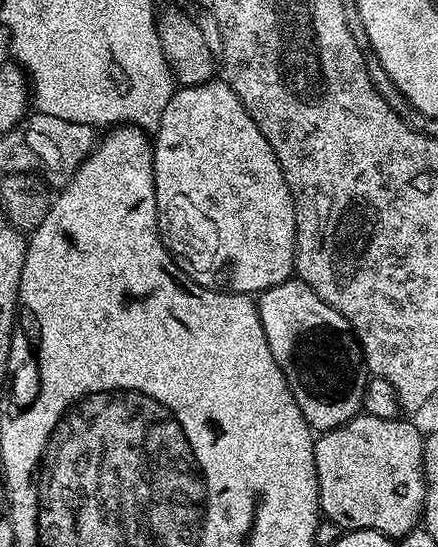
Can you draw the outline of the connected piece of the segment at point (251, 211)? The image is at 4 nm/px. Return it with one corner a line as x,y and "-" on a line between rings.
214,80
198,86
182,86
174,89
167,108
163,108
163,120
156,128
152,144
157,229
161,231
165,245
184,263
187,267
187,273
198,284
209,290
220,290
227,294
257,296
262,290
275,288
275,284
283,284
288,278
294,277
295,263
293,257
297,247
297,229
295,228
295,208
291,200
291,192
287,188
287,180
283,176
281,165
267,140
267,136
263,136
263,132
259,132
259,124
255,124
255,120
251,120
251,116
243,108
239,96
235,96
235,92
229,87
228,82

